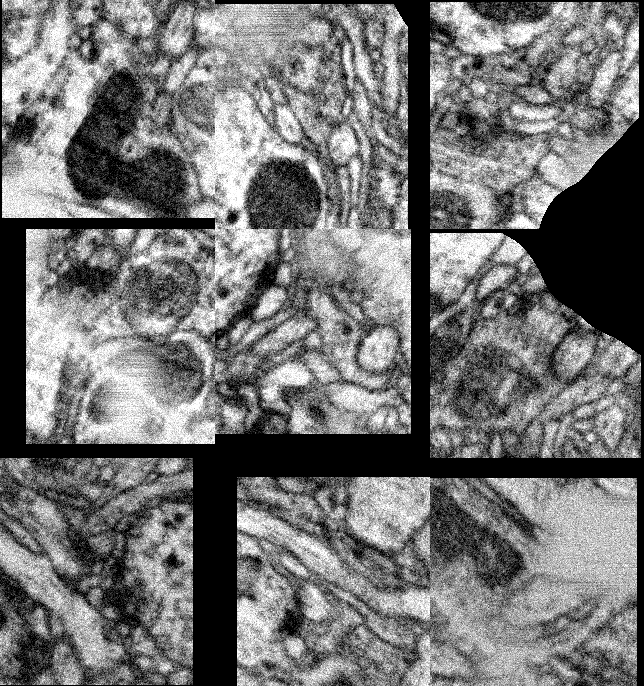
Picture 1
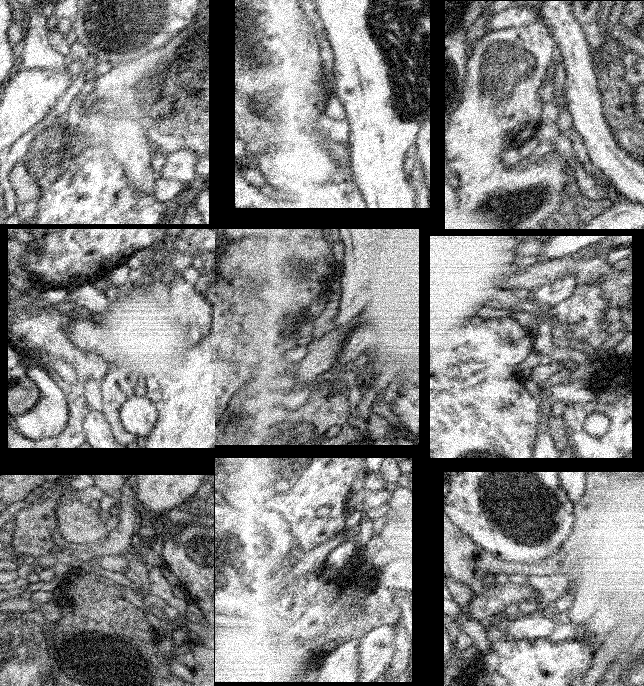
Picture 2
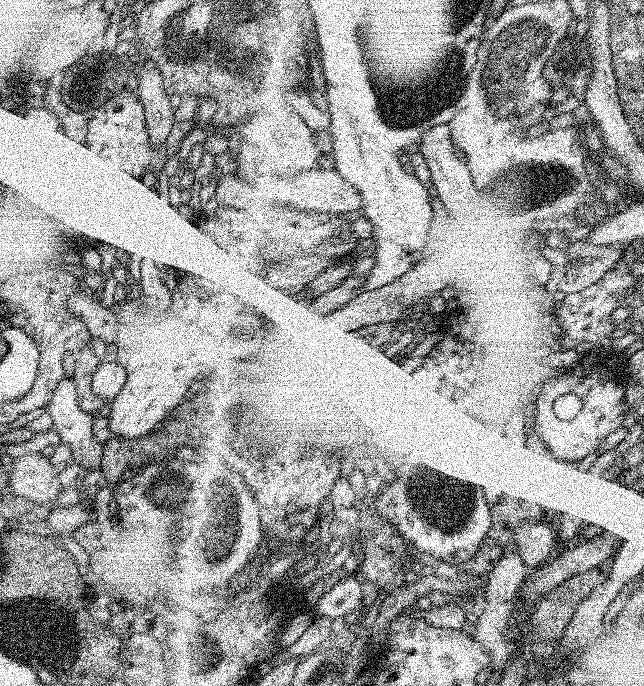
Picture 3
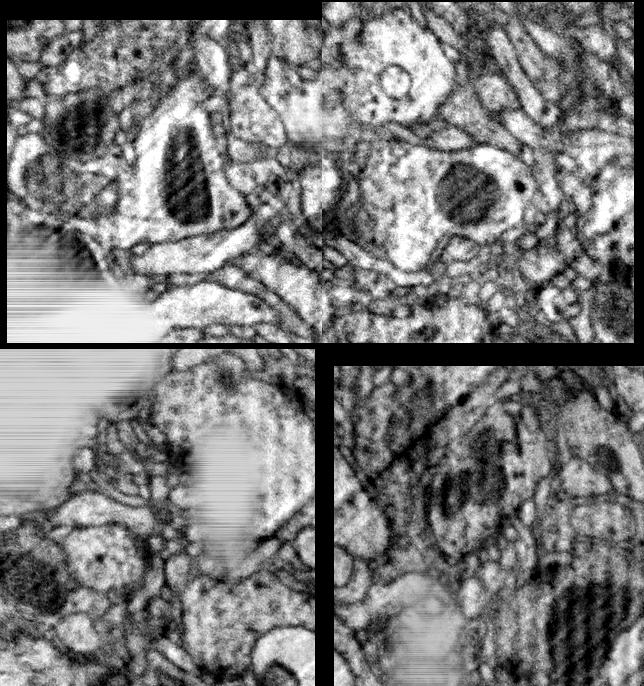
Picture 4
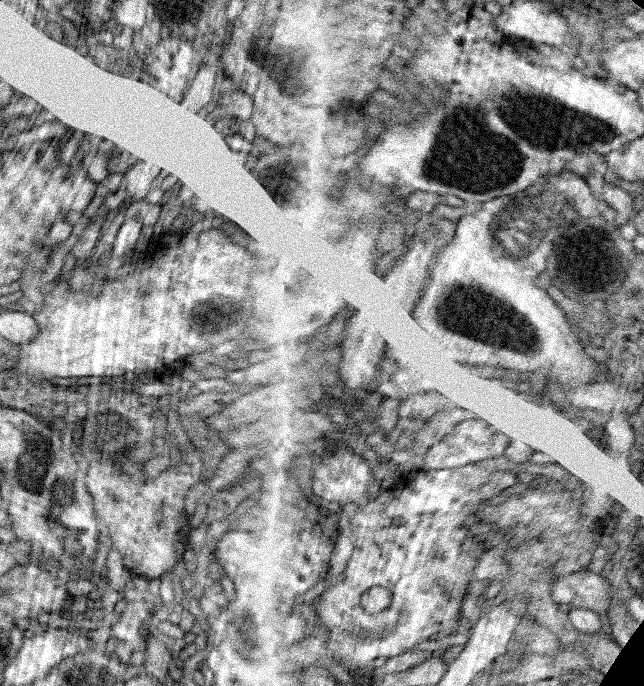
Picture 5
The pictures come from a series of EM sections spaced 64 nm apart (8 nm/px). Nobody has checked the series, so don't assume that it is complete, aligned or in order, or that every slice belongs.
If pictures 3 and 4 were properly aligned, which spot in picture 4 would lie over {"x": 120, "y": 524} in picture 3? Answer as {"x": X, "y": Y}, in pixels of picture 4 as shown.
{"x": 475, "y": 549}

